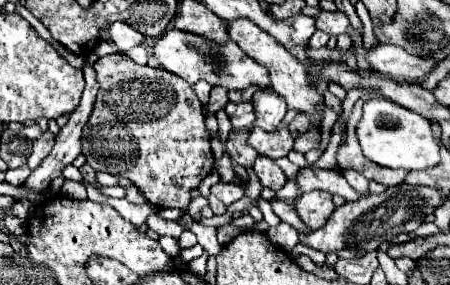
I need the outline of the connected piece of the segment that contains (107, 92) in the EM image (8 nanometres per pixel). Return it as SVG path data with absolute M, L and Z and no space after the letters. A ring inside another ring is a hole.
M106 55L100 57L94 65L96 81L100 85L98 97L90 115L88 125L82 133L82 155L94 171L106 171L116 177L130 179L146 199L158 207L178 207L188 209L192 195L190 191L212 171L214 155L210 149L210 133L204 125L202 103L198 101L194 89L174 73L164 69L152 69L148 65L136 65L124 55Z

